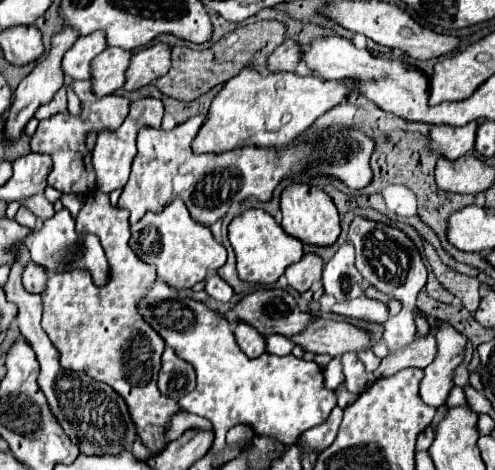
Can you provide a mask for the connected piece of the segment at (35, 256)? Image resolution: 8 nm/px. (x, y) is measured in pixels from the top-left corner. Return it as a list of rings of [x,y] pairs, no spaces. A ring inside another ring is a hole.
[[[66,209],[58,211],[52,219],[42,221],[30,235],[26,235],[26,239],[22,241],[22,247],[28,249],[30,259],[36,265],[42,265],[46,271],[72,271],[72,269],[86,269],[92,279],[94,285],[102,287],[108,283],[108,261],[106,255],[102,251],[102,245],[98,241],[96,235],[82,235],[74,229],[74,219],[70,217],[70,213]]]

